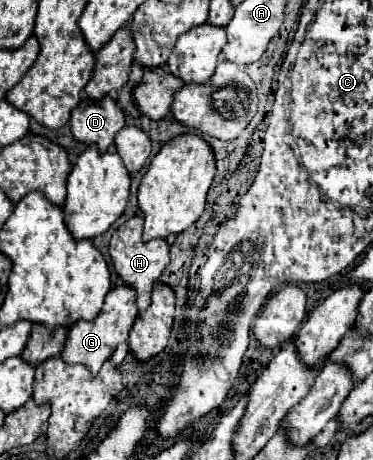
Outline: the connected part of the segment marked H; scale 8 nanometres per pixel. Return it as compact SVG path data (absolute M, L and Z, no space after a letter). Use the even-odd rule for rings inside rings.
M142 215L128 219L122 227L116 229L116 233L112 235L110 245L108 245L108 253L112 257L114 271L124 281L124 285L136 289L136 305L140 311L150 305L152 285L158 281L158 277L162 275L162 271L166 269L166 265L170 261L170 247L166 241L154 239L154 241L142 243L142 223L144 223Z

